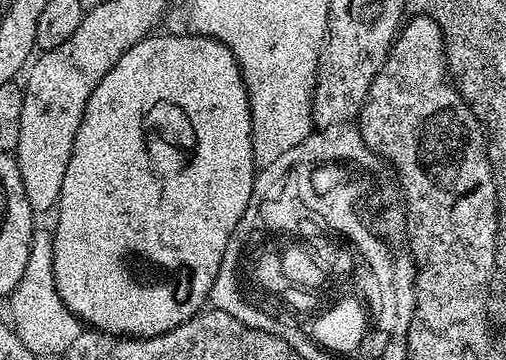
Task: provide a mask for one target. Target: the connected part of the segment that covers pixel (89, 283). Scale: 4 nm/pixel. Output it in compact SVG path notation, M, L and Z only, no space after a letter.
M150 34L141 40L107 74L103 74L103 82L95 86L95 94L87 98L87 110L83 114L83 122L79 126L79 134L75 134L75 146L71 150L71 162L67 162L67 175L63 177L63 190L55 209L57 216L57 228L52 229L53 249L55 250L55 284L59 290L59 296L74 314L79 317L90 329L98 332L109 332L113 336L158 336L167 330L175 330L183 322L187 322L191 317L206 307L209 291L219 274L220 263L223 262L223 250L234 239L233 231L237 228L237 223L245 216L245 211L249 208L249 199L255 196L255 181L259 176L259 169L253 157L253 147L251 146L251 106L249 105L249 95L245 89L245 83L241 77L241 71L237 65L237 59L231 54L231 50L223 42L212 40L209 36L198 36L196 34L184 34L185 36L157 36Z

